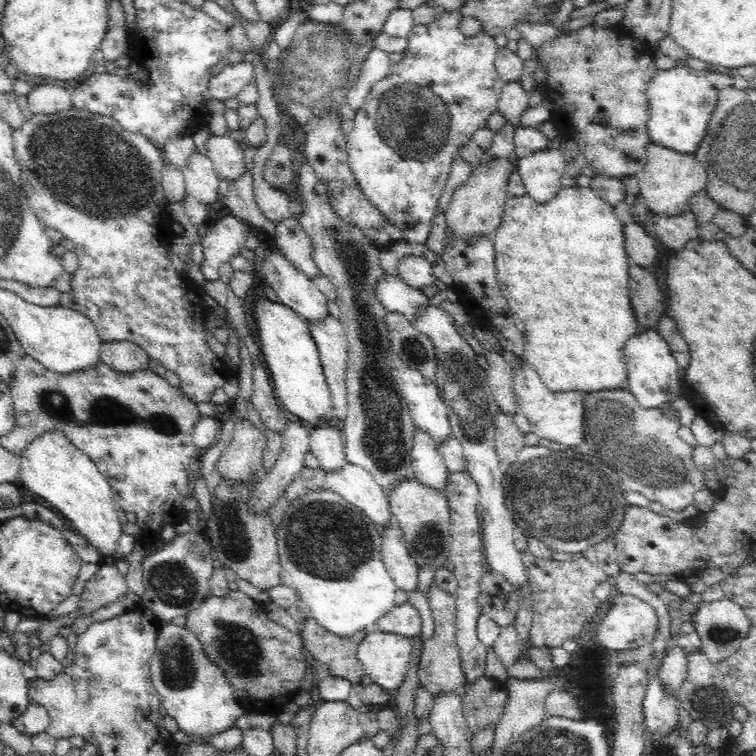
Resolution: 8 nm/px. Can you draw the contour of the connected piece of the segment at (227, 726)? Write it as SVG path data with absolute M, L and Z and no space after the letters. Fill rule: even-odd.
M160 623L149 669L161 705L176 721L178 732L186 734L194 741L193 744L211 744L212 738L236 727L238 718L248 711L234 696L232 686L224 679L222 671L204 657L200 641L184 626Z

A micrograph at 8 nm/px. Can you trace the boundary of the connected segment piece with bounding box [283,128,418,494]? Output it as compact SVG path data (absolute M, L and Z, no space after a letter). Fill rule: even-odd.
M292 128L292 130L288 131L288 138L283 140L288 140L288 151L293 154L293 152L298 152L298 170L296 170L296 174L298 174L298 184L296 186L296 200L300 201L300 206L302 206L302 214L296 218L300 227L303 228L304 233L306 233L306 238L310 242L310 253L313 257L313 262L315 266L318 268L318 271L321 275L325 278L330 280L330 283L336 288L337 291L337 299L335 300L338 303L338 307L340 307L340 311L342 312L342 317L339 322L344 326L346 331L349 347L349 357L348 357L348 368L347 368L347 382L346 387L348 387L348 406L347 406L347 417L344 419L344 427L342 430L342 441L344 445L344 452L346 457L346 462L354 465L355 467L360 467L370 476L374 481L376 481L387 493L392 494L396 488L400 486L401 482L408 481L411 478L413 466L412 466L412 459L411 459L411 450L414 446L414 437L415 432L417 431L417 427L413 423L408 405L406 401L403 399L403 393L399 391L399 386L395 380L395 374L392 366L389 364L389 356L391 352L391 340L389 335L390 325L388 325L388 318L386 314L388 314L388 309L382 305L382 301L378 298L376 292L378 292L378 286L382 284L382 280L386 278L388 274L380 263L380 252L383 248L380 245L376 245L369 236L366 236L366 233L357 225L349 220L346 220L341 214L337 213L335 206L330 202L330 197L327 194L320 194L318 190L316 190L316 183L318 182L319 178L316 176L314 167L311 166L310 161L307 159L305 155L305 144L304 138L302 138L302 132L298 130L298 128Z

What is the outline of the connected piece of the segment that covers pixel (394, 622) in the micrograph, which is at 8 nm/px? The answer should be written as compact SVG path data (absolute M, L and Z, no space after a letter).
M406 602L395 606L388 614L385 614L375 624L375 629L414 640L423 629L422 615L412 603Z

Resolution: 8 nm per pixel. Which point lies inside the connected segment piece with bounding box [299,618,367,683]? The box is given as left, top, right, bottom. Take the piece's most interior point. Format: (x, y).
(338, 653)

